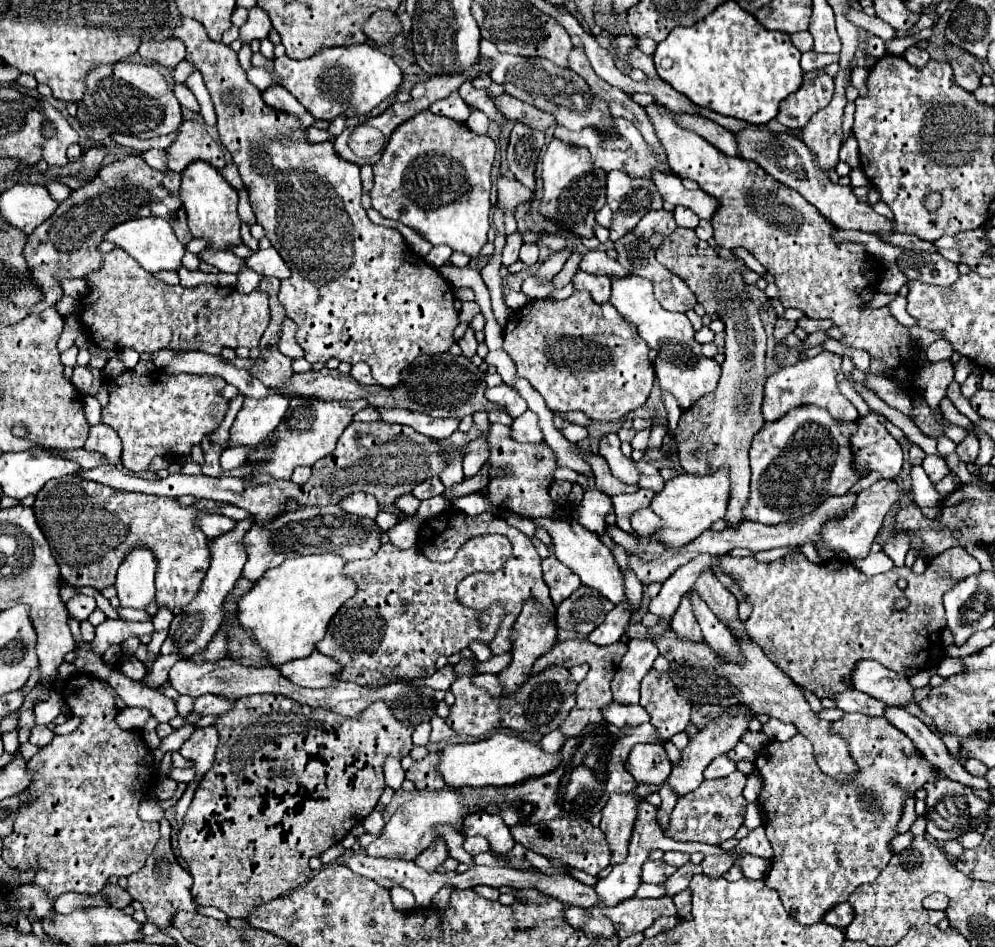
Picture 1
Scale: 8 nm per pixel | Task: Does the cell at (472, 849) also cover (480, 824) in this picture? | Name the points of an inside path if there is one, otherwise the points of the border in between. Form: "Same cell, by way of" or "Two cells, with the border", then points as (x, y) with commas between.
Two cells, with the border (466, 837), (484, 837), (489, 842), (490, 850)

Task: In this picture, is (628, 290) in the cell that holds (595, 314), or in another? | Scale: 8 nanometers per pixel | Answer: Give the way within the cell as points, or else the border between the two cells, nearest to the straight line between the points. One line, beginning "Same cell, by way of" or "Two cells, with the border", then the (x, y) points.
Two cells, with the border (609, 301), (617, 308), (622, 318), (633, 323), (641, 339), (647, 343), (650, 349)

